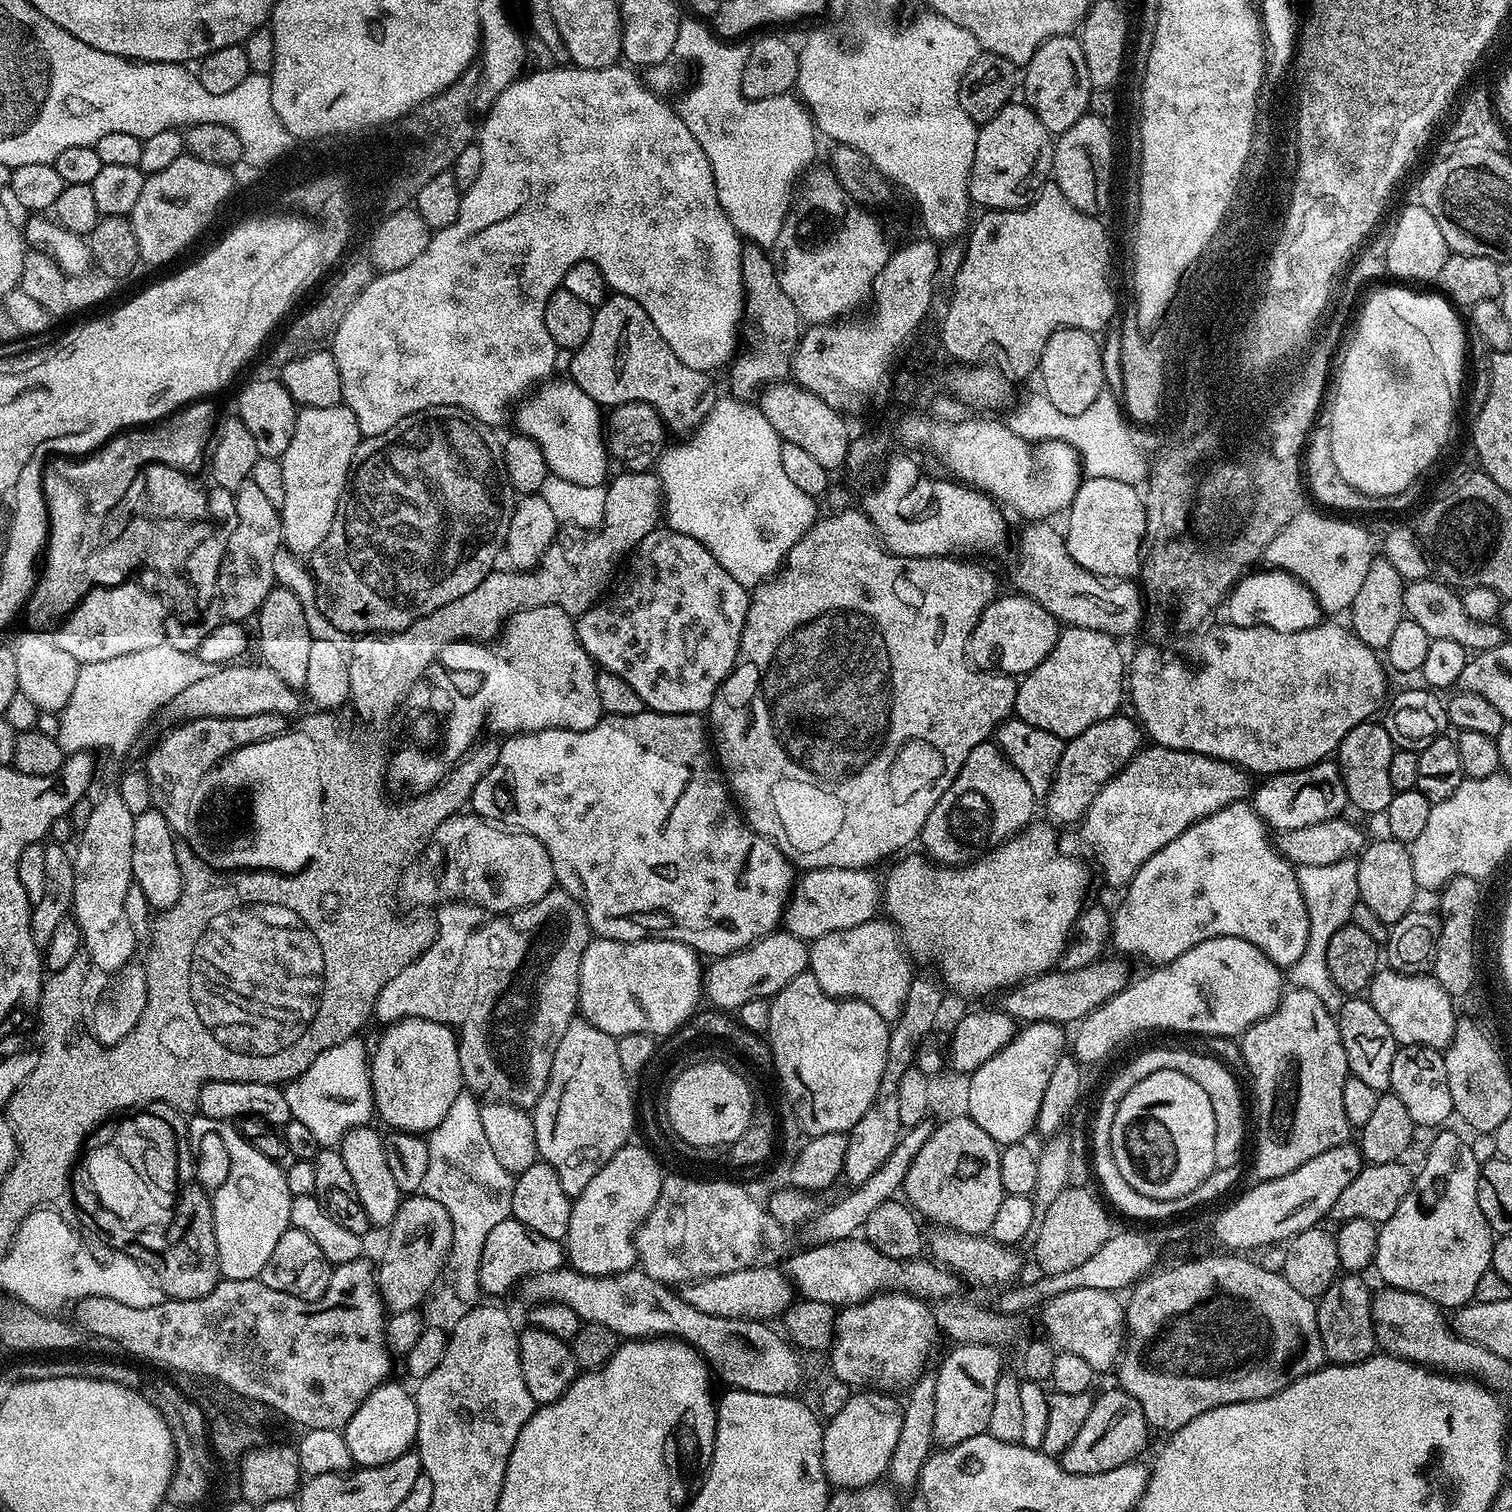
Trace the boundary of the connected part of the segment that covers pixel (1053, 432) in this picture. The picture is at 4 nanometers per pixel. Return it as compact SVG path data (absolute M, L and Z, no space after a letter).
M1101 392L1090 406L1086 406L1086 410L1082 410L1082 414L1062 414L1062 410L1054 410L1043 394L1028 396L1011 409L1012 417L1007 418L1006 424L1014 434L1029 442L1057 440L1068 444L1079 454L1083 471L1088 476L1105 476L1118 482L1143 485L1150 471L1149 457L1144 457L1143 447L1133 447L1132 439L1125 431L1128 420L1121 410L1121 401L1116 396L1115 400L1110 392Z

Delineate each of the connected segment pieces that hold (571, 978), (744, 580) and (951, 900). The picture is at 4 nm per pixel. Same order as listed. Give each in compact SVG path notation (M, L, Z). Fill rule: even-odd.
M556 886L546 894L546 898L542 898L537 904L520 908L517 912L500 914L489 920L492 920L489 924L488 921L481 923L475 934L470 938L470 942L466 942L466 954L464 956L466 968L472 971L472 982L476 985L476 989L472 992L472 1005L468 1008L468 1017L465 1018L464 1025L458 1028L460 1069L464 1079L464 1088L473 1094L492 1092L488 1094L496 1098L506 1098L508 1103L515 1108L531 1110L540 1101L548 1085L550 1066L554 1062L554 1050L558 1050L558 1042L562 1042L562 1034L566 1034L566 1026L570 1026L570 1022L578 1012L578 970L582 962L582 954L586 950L590 939L588 919L580 903L569 892L565 892L563 888ZM508 1060L516 1060L516 1077L513 1080L511 1076L512 1064Z
M717 399L716 405L713 406L704 421L700 423L699 428L685 439L688 441L685 444L678 445L677 448L669 447L660 457L654 471L660 478L662 512L666 517L667 527L673 528L678 534L686 534L690 538L702 542L702 546L706 546L706 550L710 550L710 554L714 554L714 558L718 558L718 562L722 562L722 566L728 571L730 578L734 578L734 582L752 590L771 580L773 576L779 573L784 566L784 561L788 558L788 551L811 530L818 519L818 513L816 513L817 501L810 494L802 494L802 490L798 490L798 486L794 486L794 482L790 482L785 468L782 467L782 441L780 436L774 430L774 426L770 426L770 422L766 422L766 418L761 414L759 407L745 400L727 399Z
M1043 823L1029 824L1005 844L963 866L941 866L924 854L905 855L900 858L905 860L895 861L897 864L893 866L888 881L883 881L883 915L896 925L913 961L936 964L939 979L949 993L957 992L960 996L1000 994L1031 977L1053 971L1059 965L1068 937L1072 935L1072 927L1076 925L1085 903L1088 868L1072 856L1063 856L1056 841L1057 829L1051 823Z

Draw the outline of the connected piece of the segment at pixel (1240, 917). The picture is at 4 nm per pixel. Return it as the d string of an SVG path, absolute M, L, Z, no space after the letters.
M1248 802L1226 806L1206 818L1194 822L1186 830L1182 830L1182 834L1178 834L1178 838L1174 838L1174 842L1166 842L1166 846L1162 846L1162 850L1155 852L1145 864L1140 865L1134 878L1126 885L1124 894L1124 901L1112 912L1110 944L1113 949L1116 947L1121 952L1117 952L1121 957L1141 956L1148 963L1148 966L1169 964L1174 958L1186 954L1186 950L1198 946L1198 942L1206 942L1215 936L1237 936L1254 946L1258 946L1258 950L1262 950L1262 954L1266 954L1266 958L1270 958L1270 962L1274 962L1277 968L1288 970L1298 962L1298 958L1304 953L1308 941L1308 911L1306 910L1306 902L1302 898L1302 890L1298 886L1296 868L1278 851L1273 837L1270 835L1268 825Z

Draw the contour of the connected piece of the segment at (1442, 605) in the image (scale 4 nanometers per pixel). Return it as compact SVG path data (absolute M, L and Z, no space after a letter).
M1439 578L1411 581L1404 590L1404 611L1407 619L1418 622L1431 640L1446 638L1449 642L1458 642L1458 646L1473 653L1485 652L1494 646L1505 643L1504 629L1499 623L1478 623L1470 618L1462 606L1460 596Z

